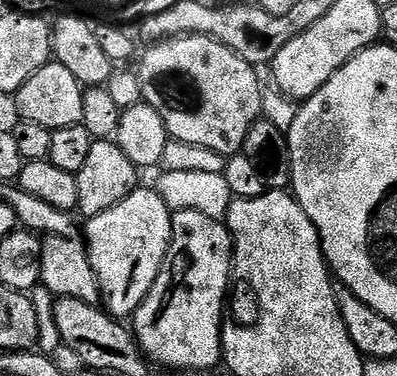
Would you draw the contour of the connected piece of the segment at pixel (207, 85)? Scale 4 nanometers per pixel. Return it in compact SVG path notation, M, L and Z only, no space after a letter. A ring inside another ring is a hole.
M175 37L169 41L159 41L149 46L150 50L141 57L136 65L136 72L142 84L142 100L156 111L160 111L160 119L164 119L164 127L167 133L175 141L182 141L184 144L194 145L198 149L210 149L221 155L238 155L243 152L248 131L263 116L264 95L262 85L258 82L259 70L250 65L240 55L236 55L227 45L221 45L212 37Z

